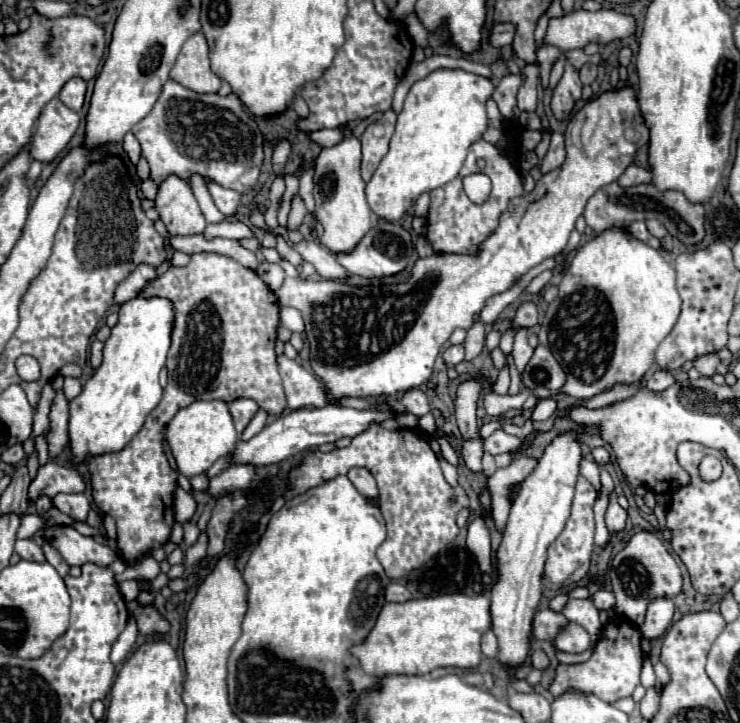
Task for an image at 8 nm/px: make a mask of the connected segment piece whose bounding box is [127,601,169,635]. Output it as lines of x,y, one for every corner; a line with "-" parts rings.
131,601
129,605
129,611
135,615
137,619
137,627
143,635
149,635
149,633
165,633
169,629
169,623
159,615
159,611
151,605
151,607
139,607
137,601

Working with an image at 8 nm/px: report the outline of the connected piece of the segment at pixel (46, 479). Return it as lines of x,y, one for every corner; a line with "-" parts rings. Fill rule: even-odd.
49,461
47,465
39,467
37,477
31,481
29,497
35,501
39,495
55,497
57,493
83,493
85,479
75,467
59,465

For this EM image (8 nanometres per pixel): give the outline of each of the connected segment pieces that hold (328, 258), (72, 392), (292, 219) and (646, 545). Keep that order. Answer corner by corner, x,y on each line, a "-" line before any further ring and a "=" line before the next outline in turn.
303,239
295,245
295,249
301,253
303,261
309,261
317,269
323,279
343,279
347,275
347,271
335,261
335,255
329,253
323,245
=
65,377
65,385
63,385
63,391
69,399
75,399
79,393
81,393
81,383
79,379
75,377
=
295,193
293,199
291,199
291,211
289,211
289,217
287,217
287,231
299,231
305,213
307,213
307,207
305,207
301,195
=
637,531
623,551
619,551
611,561
611,585
617,597
615,611
629,617
633,623
643,625
647,603
655,597
675,597
681,591
681,571
665,549
663,541
649,531

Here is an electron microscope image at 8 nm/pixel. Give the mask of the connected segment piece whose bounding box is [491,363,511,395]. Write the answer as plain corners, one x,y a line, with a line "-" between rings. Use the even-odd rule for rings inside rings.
505,363
505,367
499,371
499,377
497,377
497,381
493,383
491,391
493,391
493,393
497,393
497,395
507,395
509,381
511,381
511,377
509,377
509,365

